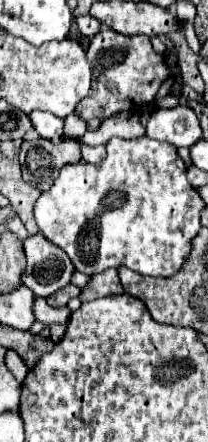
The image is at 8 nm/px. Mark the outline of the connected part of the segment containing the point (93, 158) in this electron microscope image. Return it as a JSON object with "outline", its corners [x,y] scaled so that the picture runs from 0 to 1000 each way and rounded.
{"outline":[[[394,330],[394,357],[433,371],[481,371],[510,357],[510,330]]]}

